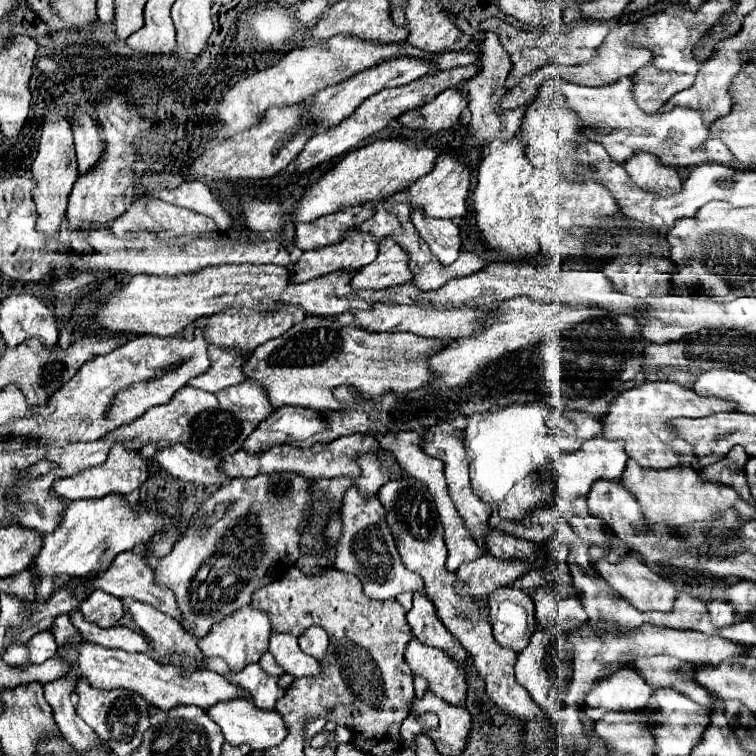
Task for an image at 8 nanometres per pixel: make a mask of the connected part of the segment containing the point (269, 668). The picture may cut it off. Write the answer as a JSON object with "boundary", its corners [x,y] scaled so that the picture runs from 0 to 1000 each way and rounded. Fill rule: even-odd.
{"boundary":[[[351,861],[351,864],[345,866],[343,880],[345,880],[345,882],[348,882],[348,888],[353,888],[356,893],[366,893],[366,896],[377,893],[377,885],[364,874],[364,869],[361,869],[356,861]]]}

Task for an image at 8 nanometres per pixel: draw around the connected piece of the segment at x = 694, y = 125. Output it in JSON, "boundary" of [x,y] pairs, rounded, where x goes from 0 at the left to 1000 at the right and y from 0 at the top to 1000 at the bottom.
{"boundary":[[[824,102],[806,115],[769,115],[747,107],[739,110],[739,120],[745,123],[750,139],[769,155],[774,181],[795,189],[803,197],[806,208],[816,216],[827,216],[840,200],[861,200],[872,205],[874,216],[890,221],[917,221],[927,216],[975,216],[954,184],[935,181],[940,165],[930,160],[930,149],[925,144],[890,142],[885,147],[853,149],[840,134],[837,115],[840,110],[835,102]]]}

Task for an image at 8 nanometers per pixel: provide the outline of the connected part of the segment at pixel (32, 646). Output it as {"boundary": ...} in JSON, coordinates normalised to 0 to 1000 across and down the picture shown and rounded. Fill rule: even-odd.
{"boundary":[[[54,835],[54,837],[44,840],[38,845],[36,856],[38,856],[38,864],[41,864],[38,869],[44,877],[57,877],[75,864],[75,851],[73,851],[67,835]]]}

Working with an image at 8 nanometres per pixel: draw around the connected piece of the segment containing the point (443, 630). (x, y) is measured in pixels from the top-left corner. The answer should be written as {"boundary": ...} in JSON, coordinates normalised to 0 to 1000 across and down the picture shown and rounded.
{"boundary":[[[560,782],[549,784],[546,803],[544,803],[544,808],[538,808],[538,824],[546,835],[546,840],[552,845],[557,845],[560,851],[589,858],[591,864],[597,864],[599,872],[607,872],[607,877],[615,874],[615,866],[618,866],[615,858],[591,835],[591,829],[581,821],[578,808],[575,808],[575,798],[570,798],[570,792]]]}

